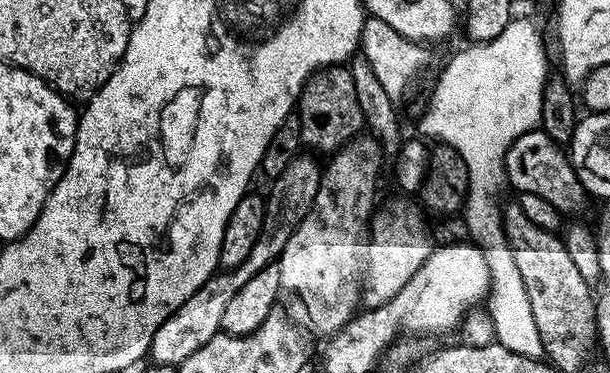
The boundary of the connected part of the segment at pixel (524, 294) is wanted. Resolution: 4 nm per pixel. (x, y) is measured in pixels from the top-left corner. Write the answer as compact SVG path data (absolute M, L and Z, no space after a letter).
M516 16L497 35L497 39L471 43L468 49L459 49L447 61L447 66L439 73L435 81L435 90L431 93L431 102L419 121L418 132L424 138L436 137L437 142L456 149L468 168L468 195L461 217L467 220L467 229L471 232L470 240L478 245L487 257L490 265L492 289L489 294L489 312L495 328L495 341L509 351L526 357L544 356L541 335L537 335L537 322L533 319L533 307L529 305L529 291L525 289L525 279L513 259L511 244L507 242L507 231L503 227L503 209L495 198L495 192L505 185L504 157L509 147L519 136L540 128L542 119L543 89L546 87L547 49L543 46L543 37L539 29L527 17Z

